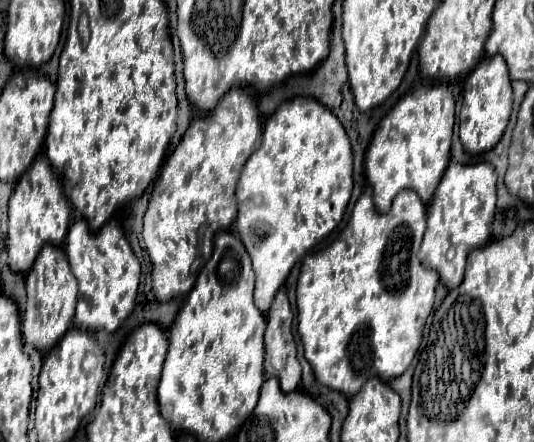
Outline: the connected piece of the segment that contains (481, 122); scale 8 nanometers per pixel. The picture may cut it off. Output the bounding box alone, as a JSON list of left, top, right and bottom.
[459,55,513,155]

